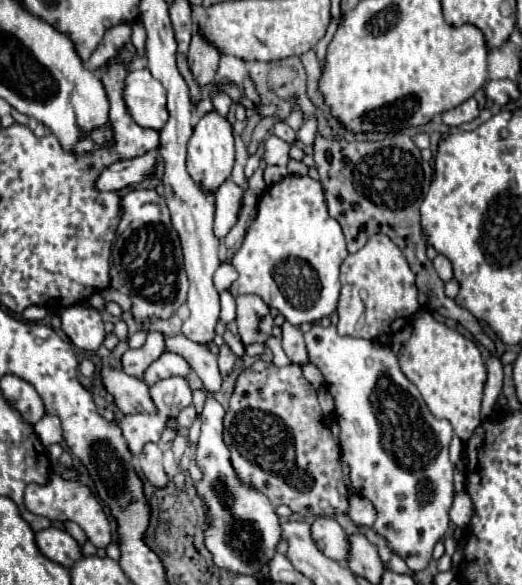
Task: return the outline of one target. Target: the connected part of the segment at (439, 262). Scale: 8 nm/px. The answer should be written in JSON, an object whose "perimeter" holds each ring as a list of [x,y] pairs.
{"perimeter":[[[438,255],[434,259],[434,269],[436,269],[436,273],[440,275],[442,281],[450,281],[452,279],[452,263],[444,255]]]}

